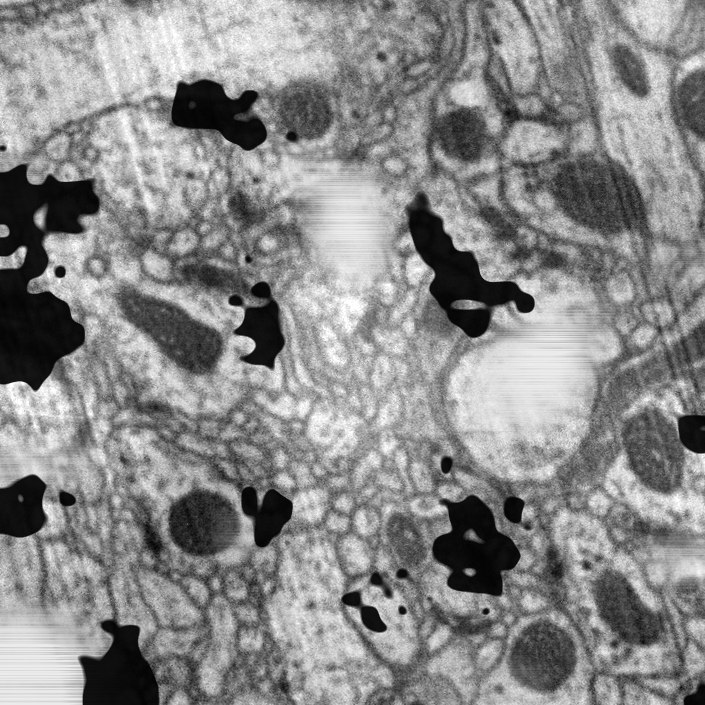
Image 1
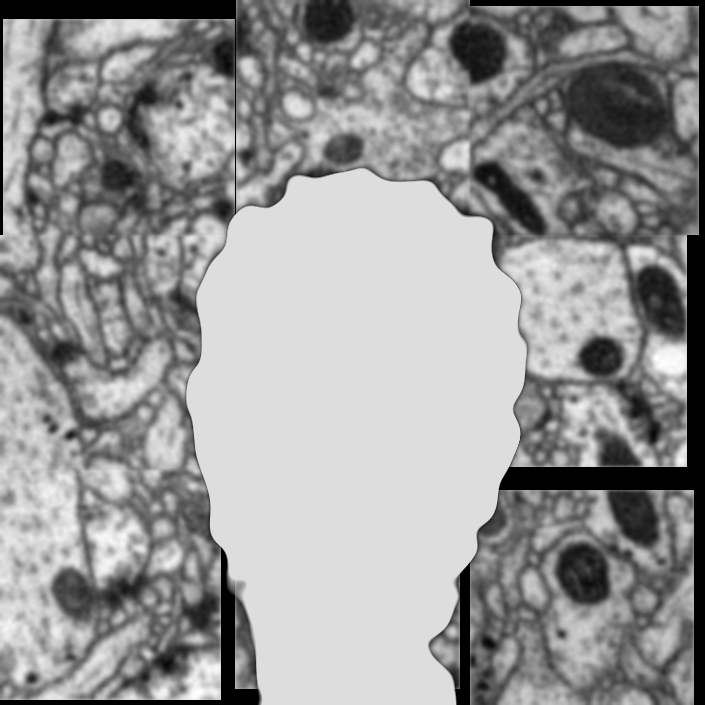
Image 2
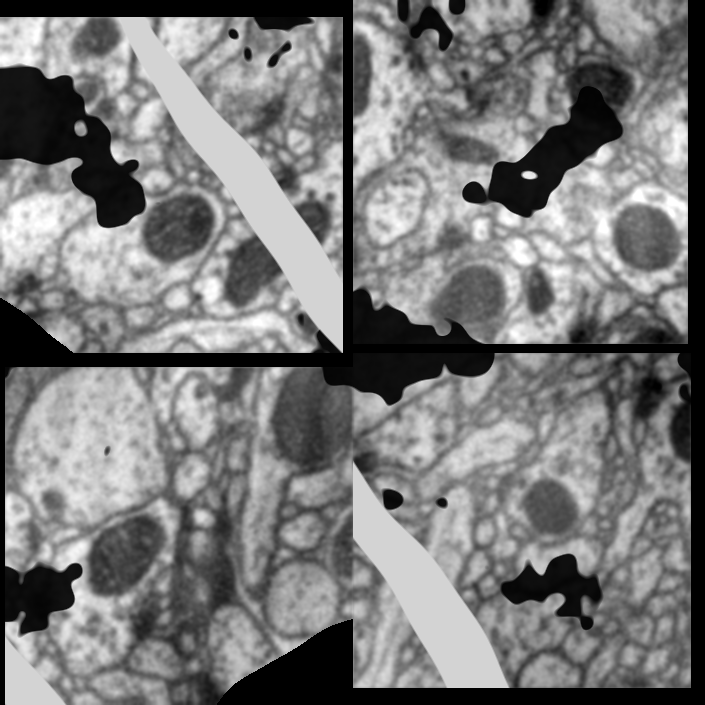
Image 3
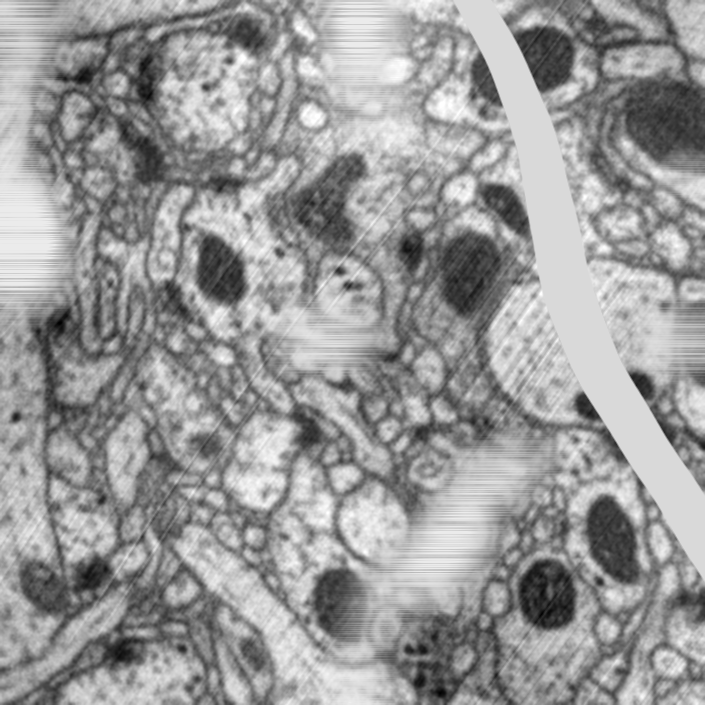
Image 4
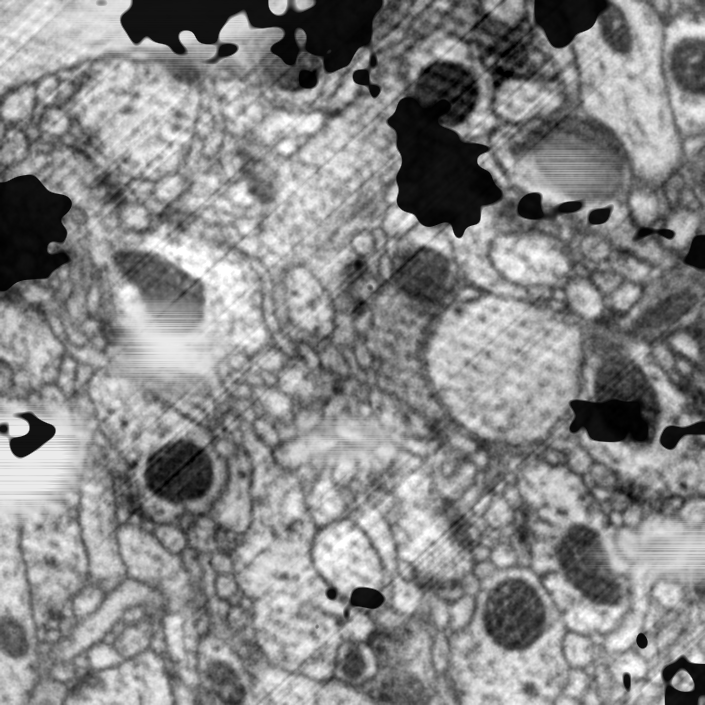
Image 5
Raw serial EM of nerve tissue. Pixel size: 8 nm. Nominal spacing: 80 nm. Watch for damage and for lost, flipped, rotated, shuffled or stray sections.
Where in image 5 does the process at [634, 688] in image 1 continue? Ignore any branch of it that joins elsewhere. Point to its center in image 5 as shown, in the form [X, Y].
[623, 667]

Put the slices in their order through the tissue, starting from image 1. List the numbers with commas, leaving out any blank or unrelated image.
1, 5, 3, 4, 2

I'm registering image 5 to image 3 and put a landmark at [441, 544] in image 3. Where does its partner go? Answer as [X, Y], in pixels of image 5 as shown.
[166, 583]

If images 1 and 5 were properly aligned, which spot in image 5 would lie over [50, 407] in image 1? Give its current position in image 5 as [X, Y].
[27, 353]

